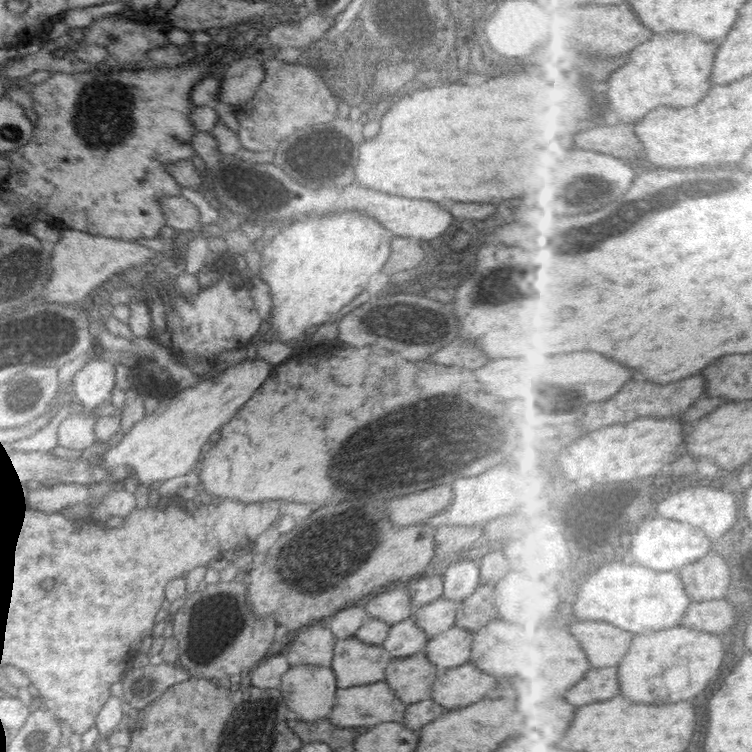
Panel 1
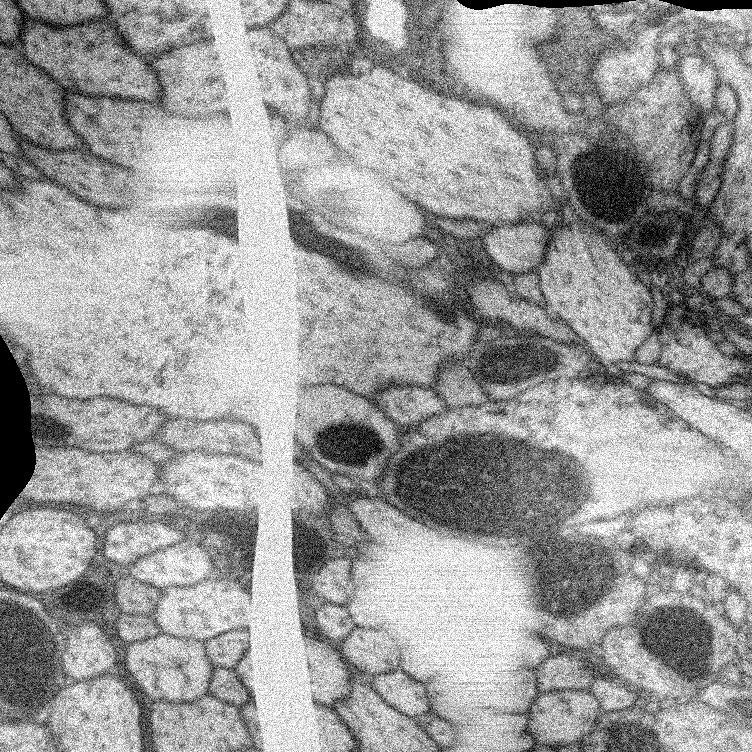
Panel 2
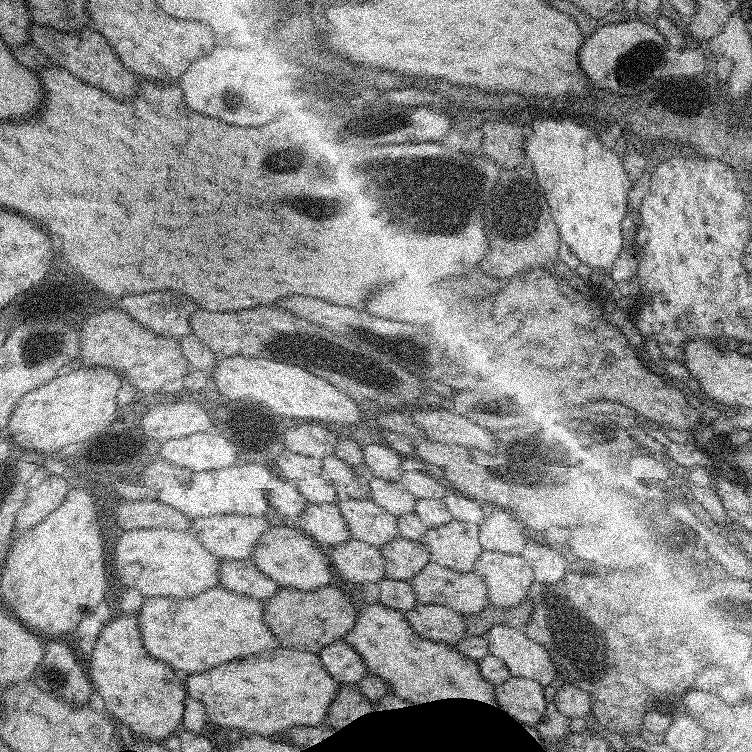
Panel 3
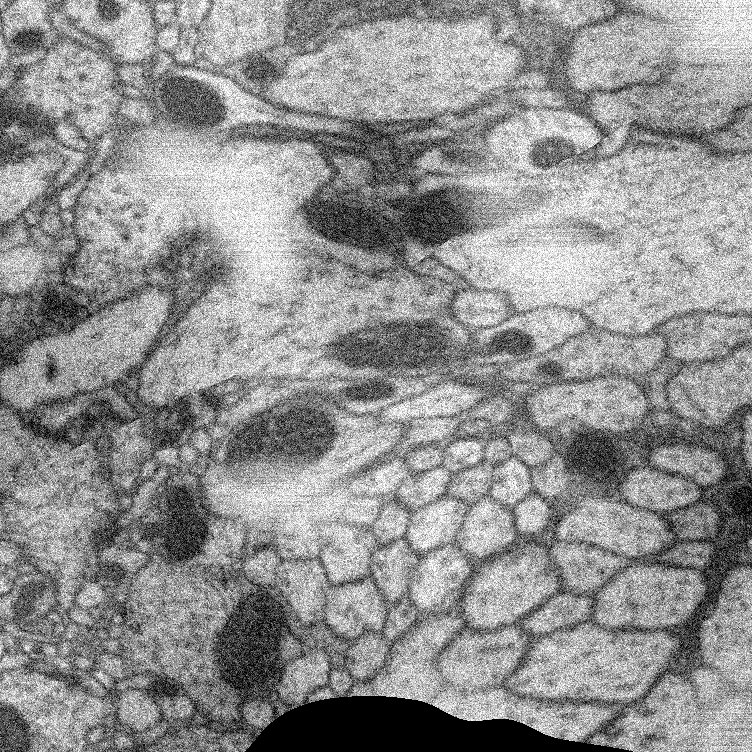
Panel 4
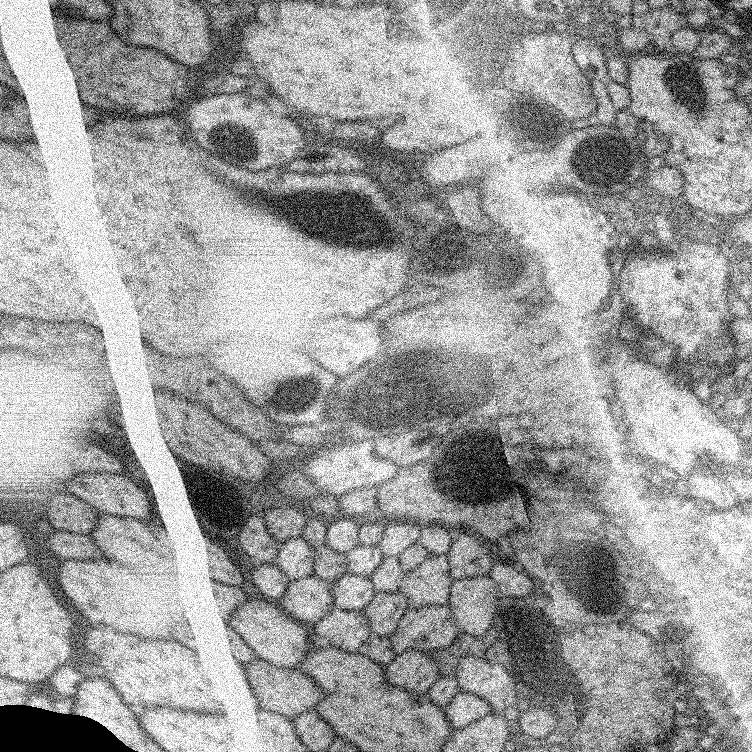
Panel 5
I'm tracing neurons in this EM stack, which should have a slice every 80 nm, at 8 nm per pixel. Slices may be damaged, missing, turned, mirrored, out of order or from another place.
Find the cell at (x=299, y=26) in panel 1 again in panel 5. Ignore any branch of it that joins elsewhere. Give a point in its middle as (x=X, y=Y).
(x=533, y=4)

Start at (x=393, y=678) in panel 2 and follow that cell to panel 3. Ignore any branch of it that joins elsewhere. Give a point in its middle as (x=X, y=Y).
(x=358, y=562)

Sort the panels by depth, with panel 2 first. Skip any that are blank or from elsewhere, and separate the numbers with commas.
2, 1, 5, 4, 3

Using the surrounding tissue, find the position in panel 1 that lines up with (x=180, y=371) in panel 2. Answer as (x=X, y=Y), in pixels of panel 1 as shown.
(x=713, y=327)

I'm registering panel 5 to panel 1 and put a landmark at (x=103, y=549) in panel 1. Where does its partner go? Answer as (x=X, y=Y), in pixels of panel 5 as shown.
(x=720, y=528)

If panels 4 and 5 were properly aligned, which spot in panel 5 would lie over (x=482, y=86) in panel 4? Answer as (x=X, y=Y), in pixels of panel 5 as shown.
(x=297, y=78)

